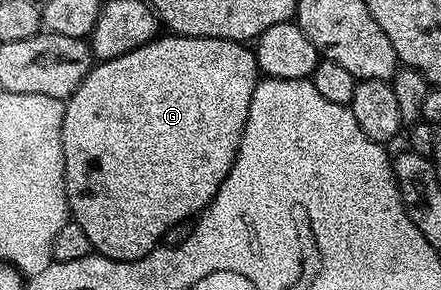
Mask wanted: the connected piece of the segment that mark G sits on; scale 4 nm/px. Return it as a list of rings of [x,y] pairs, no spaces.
[[[170,33],[169,38],[158,36],[152,42],[143,44],[139,48],[135,48],[131,52],[127,52],[123,56],[115,56],[115,60],[107,60],[106,62],[97,62],[93,69],[81,83],[79,88],[65,102],[65,115],[63,116],[63,128],[61,129],[61,143],[63,144],[63,160],[65,161],[65,191],[67,192],[67,200],[69,201],[69,213],[72,221],[79,224],[79,228],[83,228],[83,232],[87,232],[87,240],[91,240],[94,251],[103,256],[107,256],[111,260],[123,260],[130,262],[131,260],[139,260],[143,256],[147,256],[153,250],[156,250],[159,243],[164,239],[167,228],[171,228],[171,224],[179,224],[179,220],[184,218],[192,219],[194,216],[200,215],[201,211],[208,206],[212,198],[217,194],[217,189],[223,184],[223,180],[227,176],[227,172],[231,172],[231,168],[235,164],[235,156],[239,152],[239,144],[243,140],[243,128],[247,124],[247,112],[251,108],[251,96],[255,92],[259,81],[259,71],[257,69],[257,55],[252,49],[249,50],[248,45],[242,44],[240,41],[218,36],[215,38],[188,38],[182,34]]]

